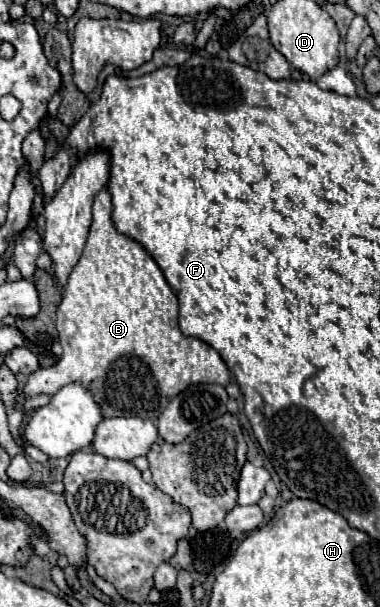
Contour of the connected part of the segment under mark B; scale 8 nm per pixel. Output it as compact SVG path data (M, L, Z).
M101 189L93 203L93 223L89 231L87 245L79 263L73 267L69 281L63 291L63 299L57 307L57 331L63 345L63 355L55 367L39 369L27 379L23 393L35 397L41 393L55 395L61 387L69 383L85 385L97 403L101 405L105 417L149 417L157 421L165 405L183 389L195 383L219 383L227 385L231 373L219 353L197 337L185 337L177 325L179 305L171 291L165 275L153 257L129 235L115 229L111 219L111 195Z

